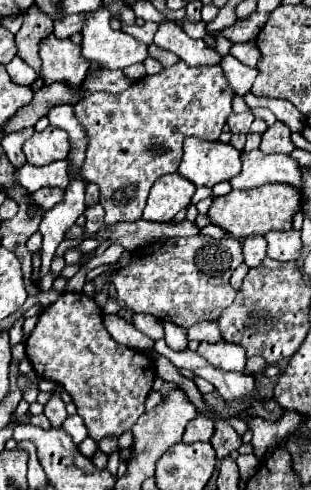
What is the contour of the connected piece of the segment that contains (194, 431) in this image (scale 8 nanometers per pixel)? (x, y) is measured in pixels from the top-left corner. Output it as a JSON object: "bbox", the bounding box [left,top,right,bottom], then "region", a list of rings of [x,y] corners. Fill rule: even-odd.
{"bbox":[183,416,213,444],"region":[[[197,416],[193,422],[189,422],[189,426],[183,434],[183,442],[185,444],[207,442],[211,436],[213,436],[213,422],[205,416]]]}

